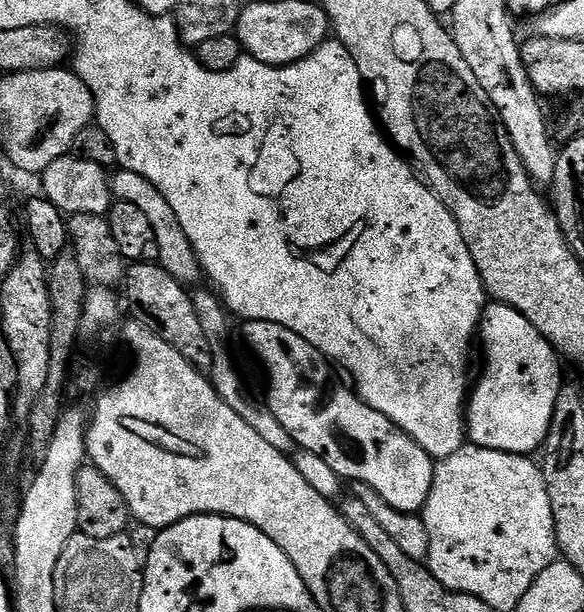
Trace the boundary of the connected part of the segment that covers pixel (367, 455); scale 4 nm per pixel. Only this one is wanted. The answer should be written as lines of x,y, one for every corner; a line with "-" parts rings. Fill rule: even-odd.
246,322
246,342
250,345
252,353
258,357
260,365
266,369
266,398
265,405
271,414
282,427
290,433
291,438
301,449
318,454
328,464
328,468
332,468
332,472
336,472
339,479
346,480
351,478
354,482
363,482
361,485
367,490
375,490
378,495
385,500
389,506
396,508
405,514
418,514
423,504
428,500
428,492
432,488
432,480
434,479
435,459
430,457
428,452
424,452
424,448
420,448
420,444
416,444
416,440
412,440
404,431
402,431
395,422
388,420
388,416
384,416
380,412
376,412
376,408
369,406
363,398
358,397
357,393
349,385
346,386
329,386
326,383
326,366
325,361
320,360
317,350
313,350
307,342
300,336
296,336
296,332
292,332
288,328
284,328
280,324
272,324
271,322

